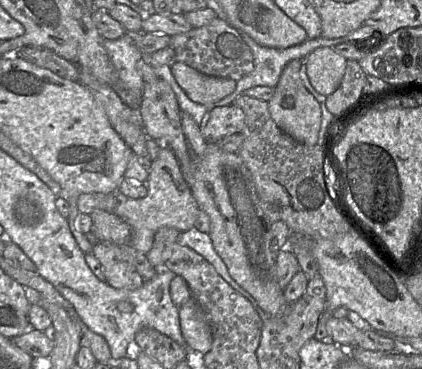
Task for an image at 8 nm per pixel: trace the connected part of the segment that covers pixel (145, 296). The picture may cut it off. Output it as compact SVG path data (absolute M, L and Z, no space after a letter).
M164 268L158 270L156 276L145 282L141 287L137 289L122 289L122 292L127 293L127 301L124 302L129 302L133 305L131 317L126 317L125 324L124 322L116 323L118 328L124 333L125 338L129 338L129 341L134 341L136 333L142 328L148 327L172 338L190 353L191 350L180 328L179 308L172 302L170 295L170 284L175 276L176 274L170 269Z

